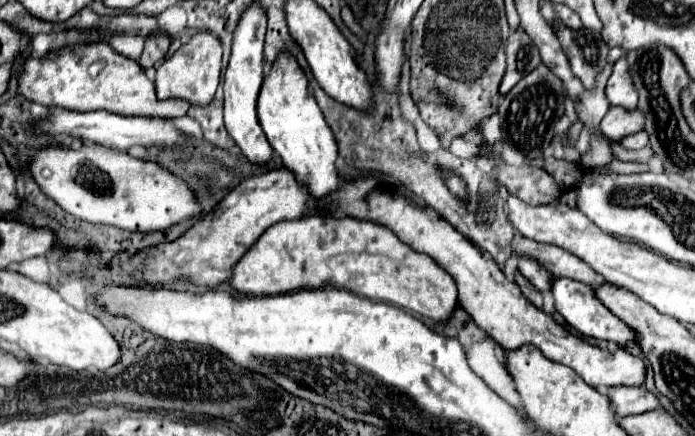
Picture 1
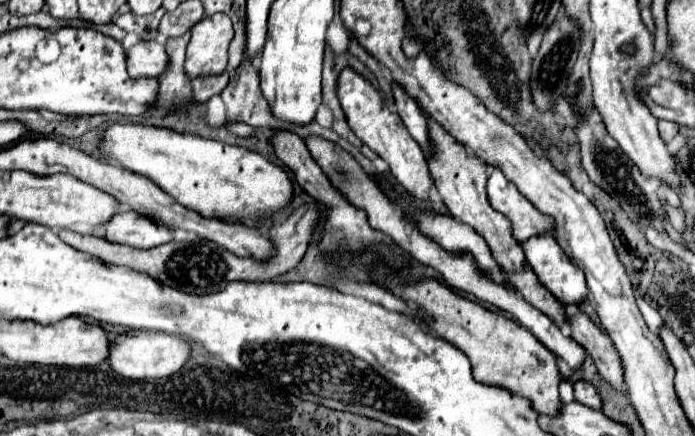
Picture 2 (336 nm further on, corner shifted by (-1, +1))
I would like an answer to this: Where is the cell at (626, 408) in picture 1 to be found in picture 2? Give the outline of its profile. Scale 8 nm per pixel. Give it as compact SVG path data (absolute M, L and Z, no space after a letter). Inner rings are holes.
M577 381L573 383L573 393L575 393L575 401L591 407L591 409L599 409L601 407L601 397L597 393L597 389L587 383L587 381Z

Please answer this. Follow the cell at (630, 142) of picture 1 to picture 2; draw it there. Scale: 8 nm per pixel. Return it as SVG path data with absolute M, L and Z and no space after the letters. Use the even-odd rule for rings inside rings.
M659 121L659 133L665 143L669 143L677 135L677 131L679 131L679 127L673 121Z

